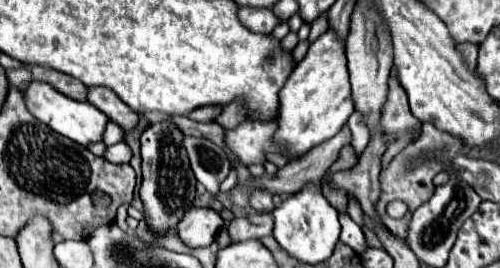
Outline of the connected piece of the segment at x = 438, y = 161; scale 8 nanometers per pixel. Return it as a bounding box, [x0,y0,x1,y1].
[377,124,463,238]

